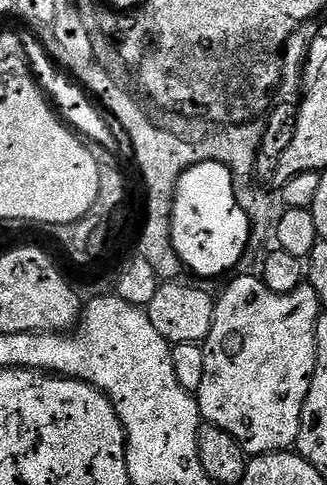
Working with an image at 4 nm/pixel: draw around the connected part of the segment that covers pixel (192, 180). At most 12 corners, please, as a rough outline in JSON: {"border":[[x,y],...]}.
{"border":[[227,166],[178,180],[171,237],[189,272],[219,276],[251,218]]}

